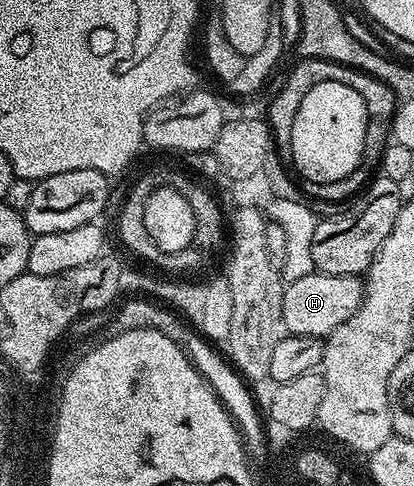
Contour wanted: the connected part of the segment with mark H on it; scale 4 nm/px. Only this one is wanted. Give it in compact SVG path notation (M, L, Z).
M313 274L309 277L290 280L283 288L281 317L284 319L284 332L288 335L309 335L326 337L332 335L357 309L363 300L365 283L360 276L333 277Z

